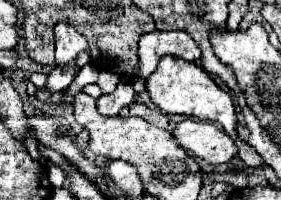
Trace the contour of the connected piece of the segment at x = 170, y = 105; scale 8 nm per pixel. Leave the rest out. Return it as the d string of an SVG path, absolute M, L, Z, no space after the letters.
M163 56L157 70L147 78L147 92L153 100L153 104L157 104L165 114L185 114L185 116L193 116L197 120L217 122L219 126L225 128L225 132L229 132L229 136L233 136L233 140L239 148L239 158L247 166L261 166L263 164L263 160L255 152L255 148L251 148L249 144L239 140L237 114L235 114L235 106L233 106L231 96L225 90L221 90L213 82L213 78L195 62L187 62L187 60L173 58L173 56Z

